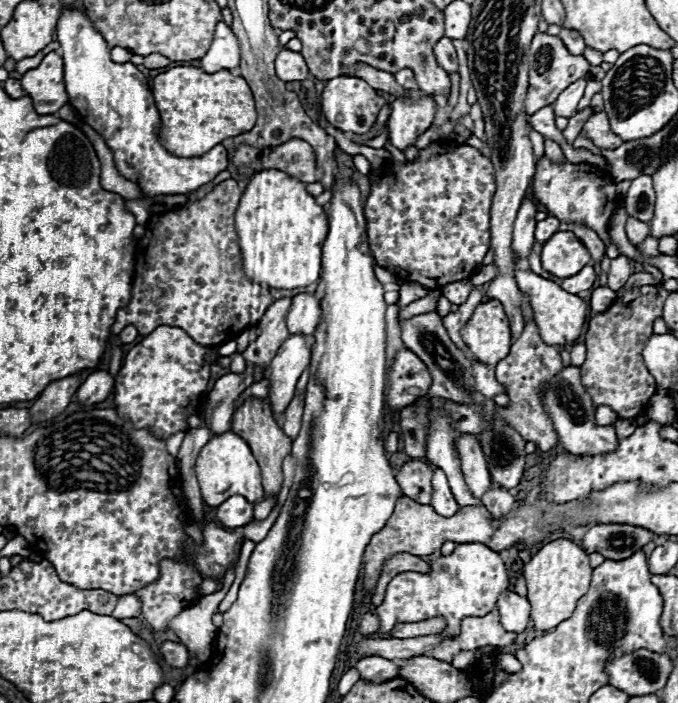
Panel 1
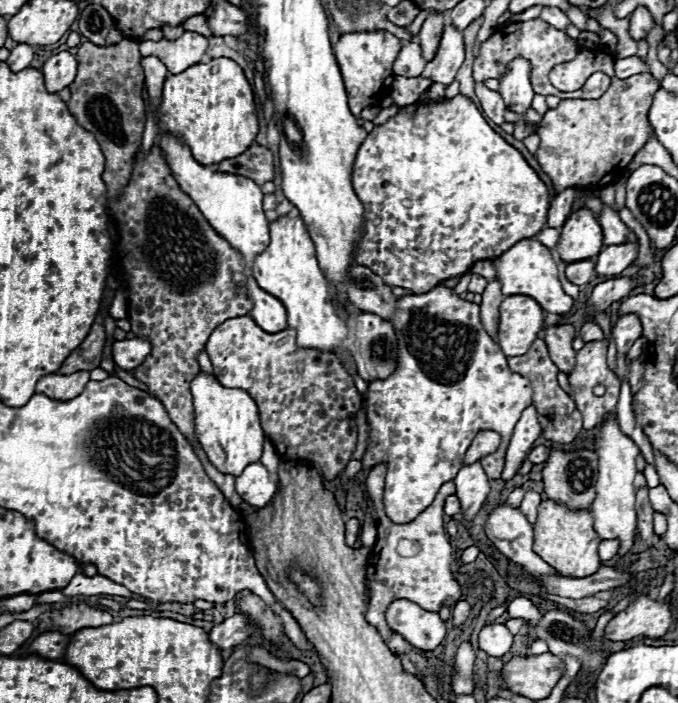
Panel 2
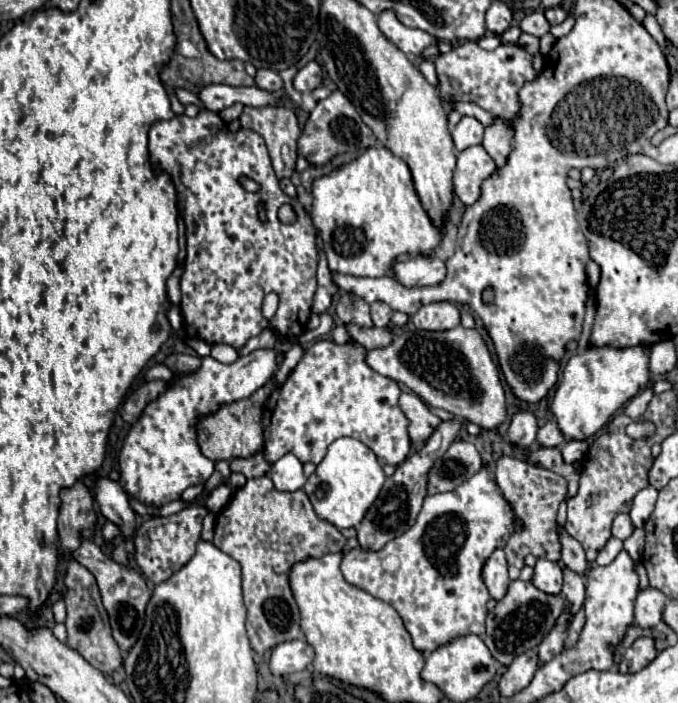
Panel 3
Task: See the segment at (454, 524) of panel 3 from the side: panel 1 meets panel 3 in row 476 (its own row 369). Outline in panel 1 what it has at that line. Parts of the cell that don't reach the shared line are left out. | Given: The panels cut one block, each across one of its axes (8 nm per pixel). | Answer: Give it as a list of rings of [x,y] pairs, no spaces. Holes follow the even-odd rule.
[[[474,360],[472,362],[472,376],[474,376],[474,390],[480,392],[484,398],[494,398],[498,394],[504,394],[506,388],[496,380],[494,370],[490,370],[486,364]]]

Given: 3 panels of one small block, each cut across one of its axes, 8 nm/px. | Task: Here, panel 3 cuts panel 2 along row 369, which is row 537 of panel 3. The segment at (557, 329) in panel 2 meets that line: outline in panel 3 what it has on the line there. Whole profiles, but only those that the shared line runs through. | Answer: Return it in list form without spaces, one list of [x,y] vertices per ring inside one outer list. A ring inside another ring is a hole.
[[[564,528],[558,530],[558,536],[560,536],[560,544],[562,544],[562,560],[564,564],[578,572],[578,574],[584,574],[588,570],[588,560],[584,556],[584,548],[578,540],[574,540]]]

